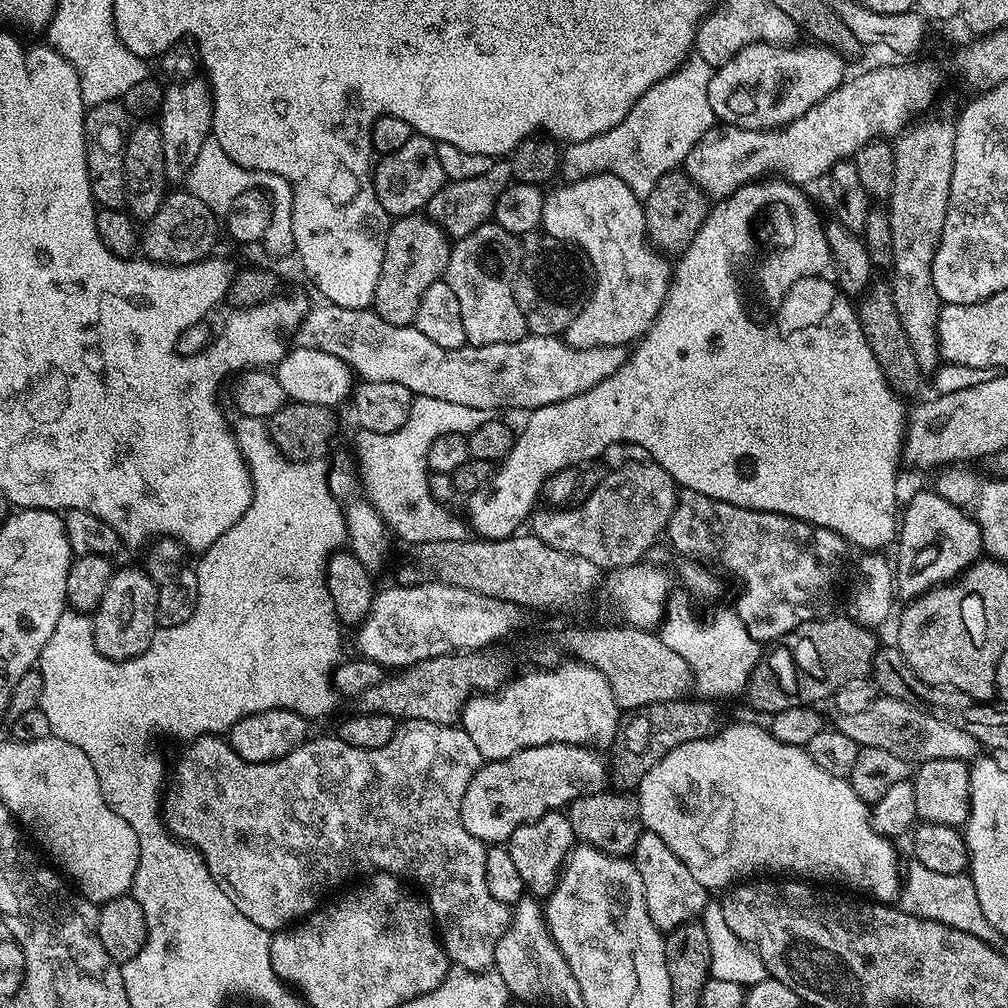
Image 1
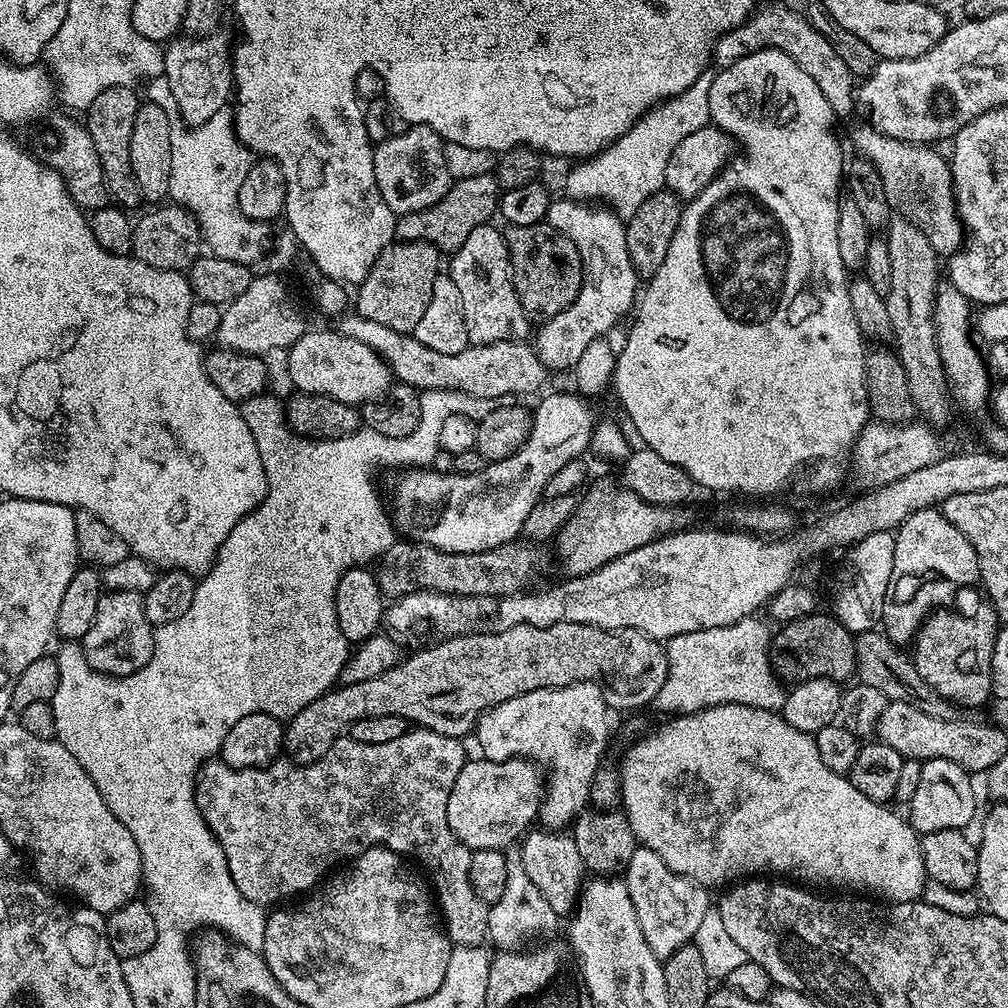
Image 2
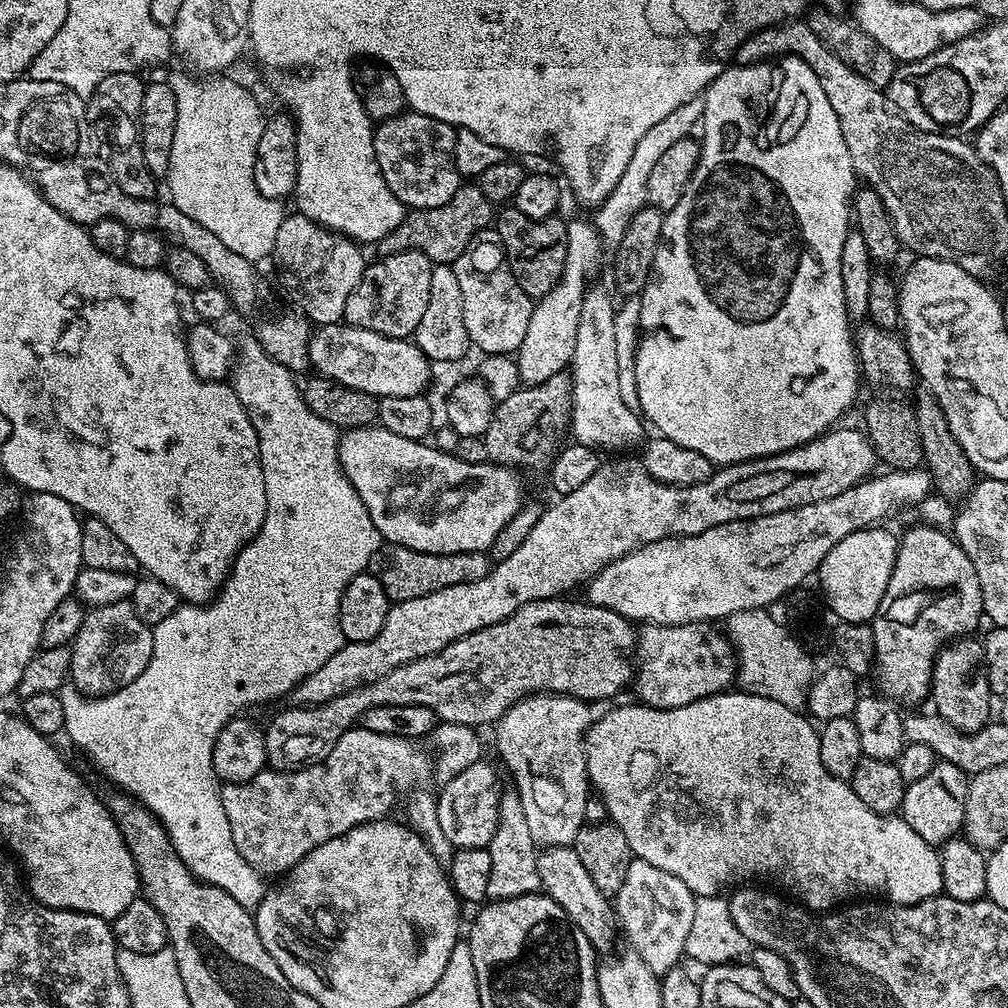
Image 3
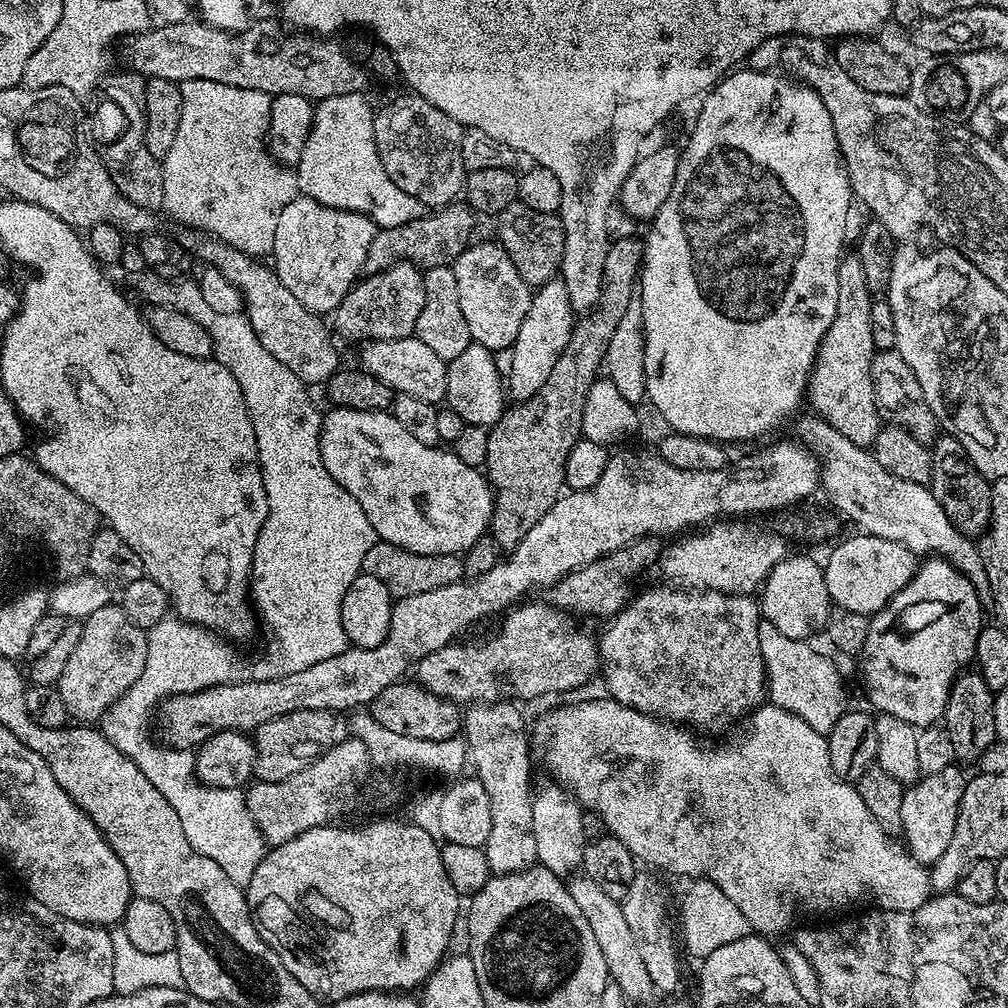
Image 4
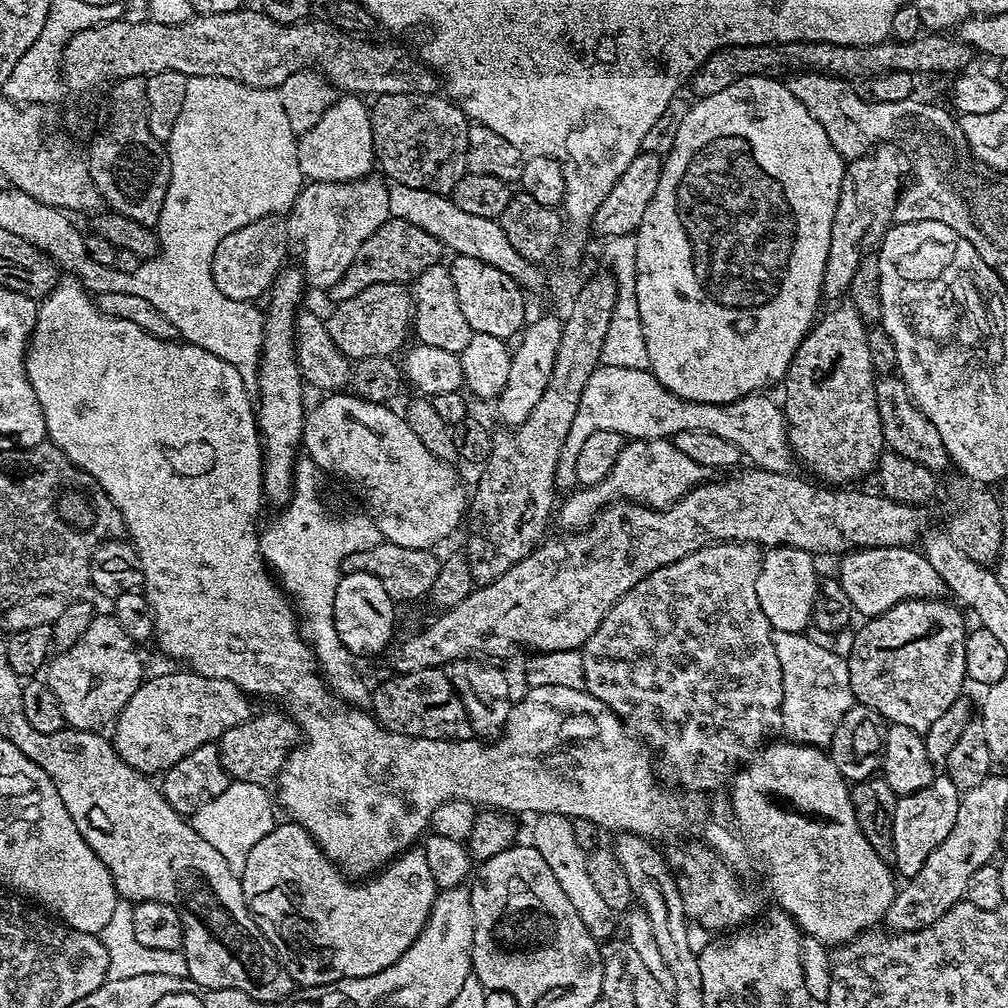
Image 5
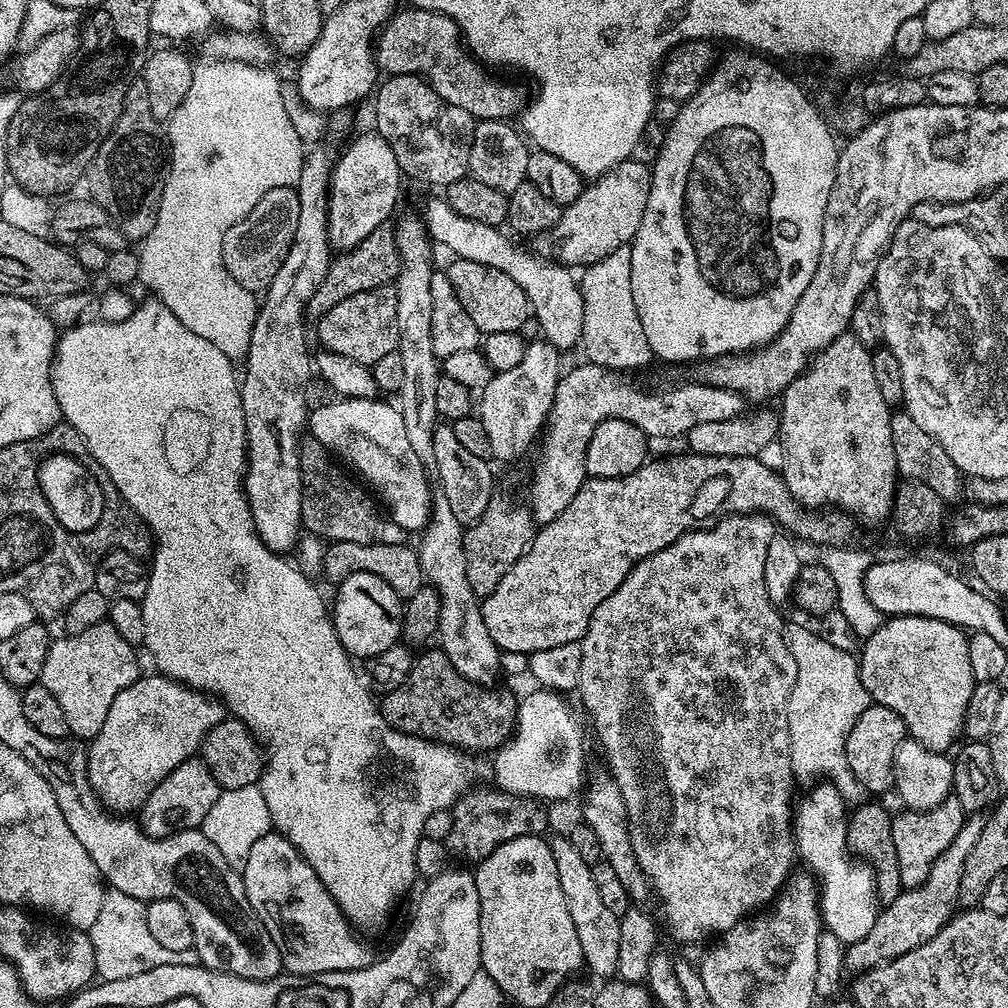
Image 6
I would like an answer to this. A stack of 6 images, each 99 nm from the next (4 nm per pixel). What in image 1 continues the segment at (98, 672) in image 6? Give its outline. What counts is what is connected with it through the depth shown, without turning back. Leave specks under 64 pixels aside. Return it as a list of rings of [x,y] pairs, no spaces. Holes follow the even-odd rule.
[[[120,568],[113,571],[106,595],[92,616],[92,633],[96,651],[111,660],[129,660],[141,656],[150,646],[158,627],[156,607],[158,606],[158,585],[140,568]]]

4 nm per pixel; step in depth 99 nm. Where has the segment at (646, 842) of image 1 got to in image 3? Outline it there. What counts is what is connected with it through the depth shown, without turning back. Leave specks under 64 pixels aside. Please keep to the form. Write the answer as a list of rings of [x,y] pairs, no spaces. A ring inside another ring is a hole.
[[[633,858],[630,870],[626,870],[626,879],[622,881],[622,890],[614,897],[615,919],[619,929],[628,938],[627,947],[650,966],[650,970],[663,978],[669,970],[677,967],[685,959],[686,937],[690,934],[691,920],[694,918],[696,897],[691,890],[674,874],[650,866]]]

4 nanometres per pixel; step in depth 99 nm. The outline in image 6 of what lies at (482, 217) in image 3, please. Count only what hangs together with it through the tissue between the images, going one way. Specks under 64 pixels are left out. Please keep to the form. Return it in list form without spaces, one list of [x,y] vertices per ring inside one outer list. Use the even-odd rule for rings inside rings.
[[[391,223],[378,226],[378,230],[374,230],[374,234],[366,234],[366,238],[362,238],[362,242],[358,242],[358,246],[354,246],[348,252],[339,253],[328,265],[322,286],[318,286],[314,298],[310,298],[308,303],[307,319],[312,322],[319,321],[320,317],[325,316],[330,310],[334,310],[334,306],[338,306],[338,302],[343,302],[353,294],[362,294],[366,290],[374,290],[378,286],[392,284],[400,269],[395,227]]]

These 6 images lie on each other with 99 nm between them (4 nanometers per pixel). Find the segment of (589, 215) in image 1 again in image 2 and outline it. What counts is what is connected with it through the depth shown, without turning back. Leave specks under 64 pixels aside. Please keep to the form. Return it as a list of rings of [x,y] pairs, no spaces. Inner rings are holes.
[[[567,198],[553,199],[548,207],[546,223],[558,229],[574,246],[578,246],[578,254],[584,263],[584,281],[580,287],[578,298],[566,310],[547,317],[544,324],[534,336],[534,347],[540,361],[549,369],[575,369],[578,358],[582,358],[582,350],[590,346],[590,342],[607,337],[608,331],[633,311],[638,300],[636,279],[638,273],[632,265],[628,249],[628,229],[625,221],[607,206],[596,202],[577,202]]]

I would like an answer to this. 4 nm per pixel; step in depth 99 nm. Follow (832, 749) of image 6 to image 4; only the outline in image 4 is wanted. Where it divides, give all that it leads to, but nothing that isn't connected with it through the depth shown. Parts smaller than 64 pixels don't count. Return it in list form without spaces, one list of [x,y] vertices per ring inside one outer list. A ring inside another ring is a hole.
[[[761,623],[758,630],[760,654],[764,659],[766,673],[766,692],[771,703],[782,710],[793,712],[806,726],[828,733],[846,711],[844,688],[840,685],[840,672],[820,652],[811,648],[811,643],[786,638],[774,626]]]

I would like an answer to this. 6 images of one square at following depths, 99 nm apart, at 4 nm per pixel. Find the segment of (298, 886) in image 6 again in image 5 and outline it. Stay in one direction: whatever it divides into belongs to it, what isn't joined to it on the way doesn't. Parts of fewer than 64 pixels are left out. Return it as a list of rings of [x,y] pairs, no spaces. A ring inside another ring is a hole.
[[[291,822],[277,823],[266,838],[256,842],[254,850],[248,854],[245,868],[238,875],[254,922],[274,946],[276,957],[292,981],[304,988],[333,984],[346,978],[366,978],[386,970],[386,966],[394,966],[394,962],[410,950],[418,934],[422,934],[438,891],[423,847],[413,846],[363,883],[353,882],[337,868],[307,830]]]

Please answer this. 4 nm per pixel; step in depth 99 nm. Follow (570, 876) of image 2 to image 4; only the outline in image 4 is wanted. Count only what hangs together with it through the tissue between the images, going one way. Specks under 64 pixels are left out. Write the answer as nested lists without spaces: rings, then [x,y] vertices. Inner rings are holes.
[[[583,874],[573,875],[566,885],[570,898],[574,900],[578,910],[582,912],[582,918],[586,918],[586,923],[594,934],[594,942],[598,942],[598,950],[602,950],[602,958],[606,958],[609,977],[624,991],[629,1001],[636,1003],[637,1000],[640,1004],[650,1003],[652,996],[657,995],[656,987],[654,982],[650,982],[650,974],[642,963],[642,957],[638,955],[634,934],[630,934],[626,916],[622,914],[621,901],[610,898],[610,894],[605,894],[595,882],[590,882],[590,878]]]

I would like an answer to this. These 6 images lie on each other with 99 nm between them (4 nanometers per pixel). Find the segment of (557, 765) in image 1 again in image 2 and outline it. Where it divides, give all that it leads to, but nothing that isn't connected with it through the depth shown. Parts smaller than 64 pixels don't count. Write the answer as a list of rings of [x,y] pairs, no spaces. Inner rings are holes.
[[[469,759],[462,766],[458,778],[454,778],[454,790],[450,790],[450,802],[446,802],[446,822],[450,822],[450,830],[454,830],[467,848],[507,849],[510,846],[507,844],[516,839],[519,841],[539,817],[546,787],[545,777],[531,760],[475,759]]]

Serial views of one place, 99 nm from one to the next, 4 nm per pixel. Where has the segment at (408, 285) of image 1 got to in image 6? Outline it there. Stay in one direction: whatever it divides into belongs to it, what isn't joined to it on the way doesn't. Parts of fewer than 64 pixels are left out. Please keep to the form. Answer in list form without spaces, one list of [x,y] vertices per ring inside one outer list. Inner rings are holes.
[[[392,284],[378,286],[374,290],[366,290],[362,294],[353,294],[352,297],[338,302],[334,310],[330,310],[318,321],[320,340],[323,347],[334,354],[342,354],[342,358],[354,358],[354,362],[371,365],[378,362],[385,354],[397,351],[398,342],[398,294]]]

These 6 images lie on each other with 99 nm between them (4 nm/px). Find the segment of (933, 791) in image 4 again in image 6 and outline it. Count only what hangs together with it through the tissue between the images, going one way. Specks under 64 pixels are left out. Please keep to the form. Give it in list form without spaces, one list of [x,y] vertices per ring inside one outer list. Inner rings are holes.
[[[955,794],[946,797],[938,806],[934,806],[925,812],[904,810],[901,813],[901,816],[897,815],[892,821],[894,847],[898,849],[898,874],[900,875],[901,885],[904,888],[916,888],[922,882],[926,882],[926,878],[930,874],[934,862],[938,862],[938,858],[950,846],[950,842],[954,842],[954,838],[958,838],[958,830],[962,830],[966,813],[962,802],[958,802]]]

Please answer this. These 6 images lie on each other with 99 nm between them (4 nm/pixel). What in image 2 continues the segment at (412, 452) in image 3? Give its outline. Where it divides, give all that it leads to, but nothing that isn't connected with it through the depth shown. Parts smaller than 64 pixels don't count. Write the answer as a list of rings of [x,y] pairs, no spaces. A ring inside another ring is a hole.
[[[575,391],[569,392],[552,392],[544,401],[541,402],[537,408],[532,412],[532,429],[528,435],[528,440],[524,445],[514,454],[510,454],[501,460],[494,460],[485,463],[482,470],[478,470],[478,474],[462,474],[461,472],[436,472],[431,466],[416,466],[408,472],[396,484],[396,512],[394,508],[394,523],[401,533],[409,540],[415,540],[418,544],[429,544],[442,550],[443,552],[465,552],[466,554],[474,554],[482,550],[494,550],[503,544],[513,543],[521,535],[523,530],[523,523],[526,520],[527,514],[533,509],[534,504],[538,503],[541,497],[544,496],[544,487],[546,482],[550,482],[550,478],[554,478],[554,473],[562,470],[562,466],[566,466],[566,462],[571,460],[578,460],[589,451],[592,443],[592,431],[596,428],[598,423],[598,415],[591,408],[589,401],[585,397],[577,394]]]

